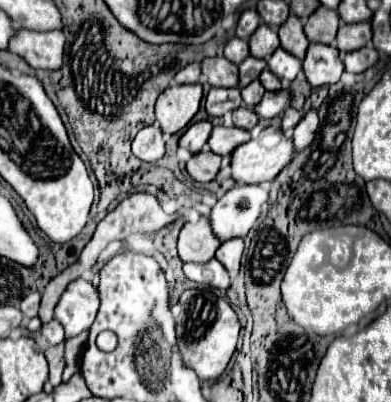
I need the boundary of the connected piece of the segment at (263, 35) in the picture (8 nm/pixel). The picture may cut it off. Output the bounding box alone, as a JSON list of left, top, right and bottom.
[249,24,279,58]

